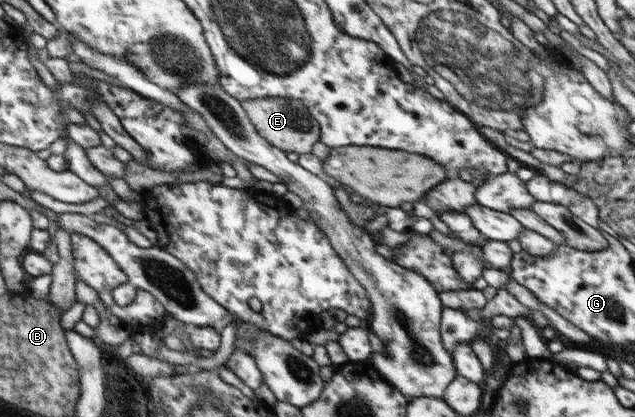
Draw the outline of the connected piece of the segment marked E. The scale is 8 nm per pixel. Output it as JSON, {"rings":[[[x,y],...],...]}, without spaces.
{"rings":[[[289,97],[255,98],[243,100],[241,105],[256,132],[269,144],[285,153],[295,152],[299,155],[311,153],[313,145],[320,141],[319,123],[307,112],[301,100],[291,100]]]}

